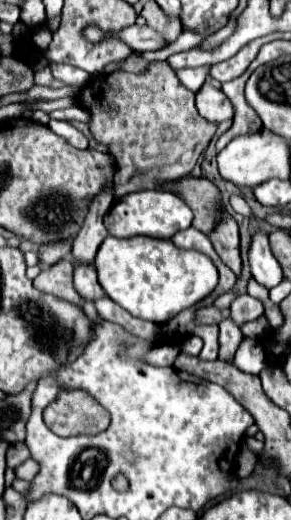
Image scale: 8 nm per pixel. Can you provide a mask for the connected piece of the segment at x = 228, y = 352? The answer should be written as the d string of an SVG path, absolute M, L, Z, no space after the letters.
M231 317L223 319L223 321L219 323L219 329L221 329L221 333L219 333L219 343L221 343L219 359L229 361L229 359L233 359L239 343L241 343L241 339L243 339L243 333L241 333L241 329L235 325L235 321L233 321Z

